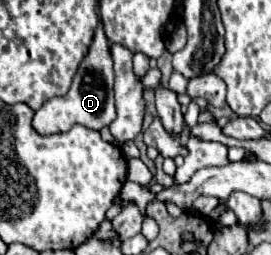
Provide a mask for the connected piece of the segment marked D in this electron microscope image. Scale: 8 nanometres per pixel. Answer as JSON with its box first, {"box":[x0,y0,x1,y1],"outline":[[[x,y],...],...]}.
{"box":[33,20,115,134],"outline":[[[99,20],[93,44],[89,46],[83,62],[77,68],[77,74],[73,76],[71,88],[63,98],[53,98],[45,102],[33,118],[33,126],[41,134],[53,134],[53,132],[67,132],[73,124],[83,124],[93,130],[101,130],[103,126],[109,126],[115,120],[115,106],[113,106],[113,60],[109,52],[109,40],[103,32],[103,24]]]}

